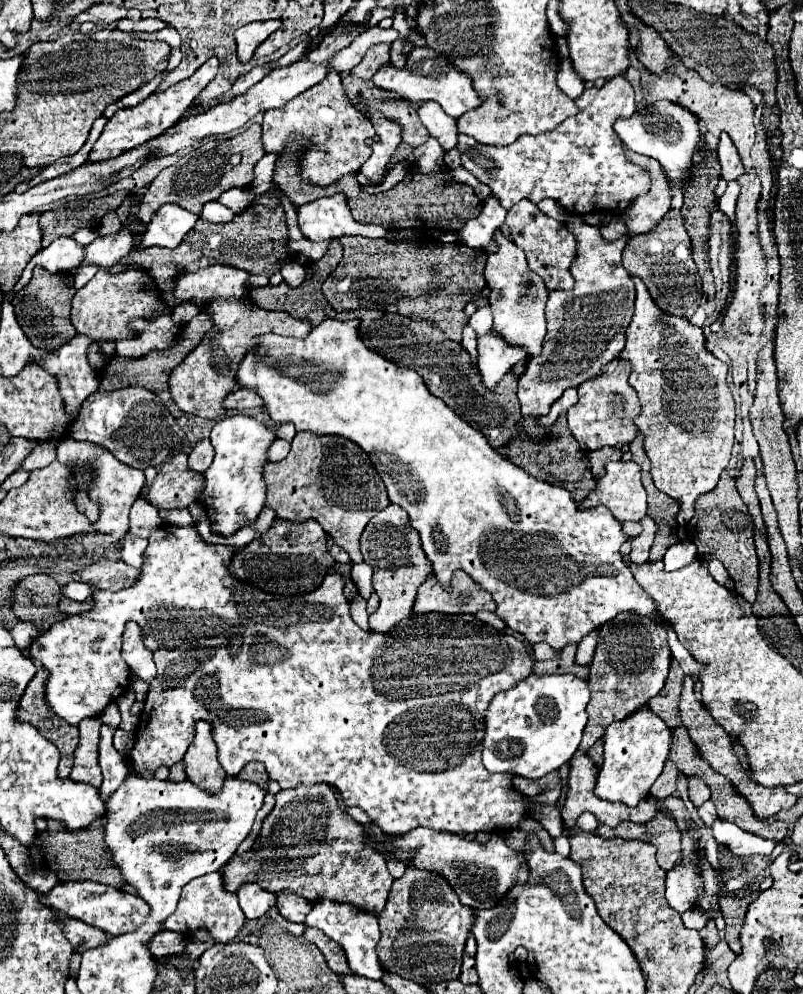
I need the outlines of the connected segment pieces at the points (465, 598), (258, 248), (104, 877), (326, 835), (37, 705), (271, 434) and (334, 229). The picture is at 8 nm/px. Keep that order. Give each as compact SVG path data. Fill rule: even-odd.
M455 571L449 587L443 587L433 575L419 587L413 613L477 613L495 611L489 591L481 589L465 571Z
M251 205L245 213L235 215L231 223L207 223L197 221L193 231L189 231L183 239L183 243L177 249L157 249L147 247L139 251L131 251L127 257L123 257L117 265L109 267L109 273L123 273L127 265L133 265L135 269L145 269L153 277L159 293L167 301L167 305L175 305L177 299L173 295L175 281L181 275L181 271L193 273L201 267L209 267L213 263L219 265L231 265L237 269L243 269L251 275L267 275L271 277L277 273L283 265L293 261L293 253L287 247L289 231L285 221L285 211L279 205L277 209L267 209L263 205ZM287 261L287 263L285 263Z
M99 817L89 827L77 829L77 831L69 831L67 825L59 823L59 821L47 821L47 823L49 823L47 831L41 833L43 849L45 849L43 867L49 871L55 871L61 883L65 883L65 881L95 881L95 883L111 885L115 889L121 889L123 885L127 885L121 871L113 865L111 853L107 851L107 845L105 845L105 837L103 837L105 817Z
M325 783L299 785L279 791L275 799L277 803L265 817L251 853L231 857L221 869L225 889L237 893L241 883L257 883L271 893L287 889L303 895L311 903L333 899L379 915L389 897L393 877L385 857L367 845L361 823L339 809L331 787Z
M41 665L37 675L27 685L15 719L23 723L31 723L45 739L49 739L61 753L59 761L59 777L69 777L73 767L73 753L79 741L79 729L65 723L59 715L51 711L51 707L45 701L45 683L47 683L49 671Z
M247 415L225 417L215 423L211 431L211 443L215 447L215 459L211 467L203 473L205 485L199 501L205 509L215 511L211 533L229 537L241 527L253 525L265 507L267 485L263 479L263 467L267 465L267 451L277 439L275 431L267 429L263 423Z
M341 193L315 199L297 209L299 227L311 241L329 241L343 235L363 235L369 239L384 238L387 229L381 225L355 223L351 209Z

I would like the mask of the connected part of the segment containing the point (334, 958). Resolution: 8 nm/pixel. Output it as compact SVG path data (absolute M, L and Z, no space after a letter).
M307 929L303 937L307 937L307 941L315 943L321 949L321 953L325 955L327 965L331 967L331 971L335 971L337 975L351 975L353 973L349 969L349 965L347 965L347 957L345 957L343 949L339 945L335 945L335 941L329 939L323 931L319 931L319 929Z

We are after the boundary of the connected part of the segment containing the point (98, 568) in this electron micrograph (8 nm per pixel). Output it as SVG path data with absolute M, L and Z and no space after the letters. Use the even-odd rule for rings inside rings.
M101 559L99 563L79 571L81 581L93 583L99 589L109 589L109 591L121 591L131 587L139 579L139 575L141 569L125 565L123 561L109 561L109 559Z

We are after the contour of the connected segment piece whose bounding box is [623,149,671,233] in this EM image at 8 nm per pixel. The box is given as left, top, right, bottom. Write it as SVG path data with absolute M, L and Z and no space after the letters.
M627 149L627 157L631 157L631 161L635 161L637 165L645 167L651 173L653 187L651 187L651 191L647 195L637 197L629 205L629 209L623 213L623 221L625 221L625 225L627 225L627 229L631 233L647 233L669 211L671 187L669 187L667 177L661 171L661 165L655 159L631 153L629 149Z

